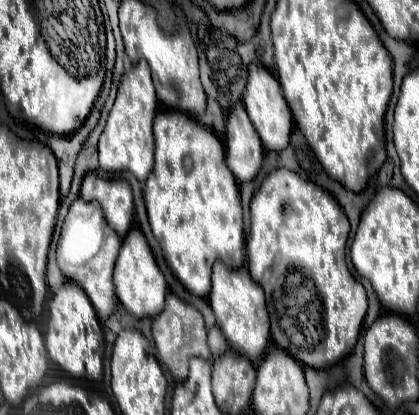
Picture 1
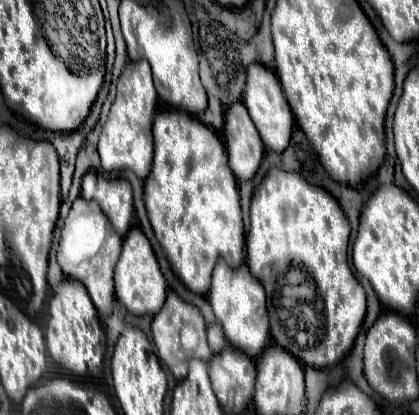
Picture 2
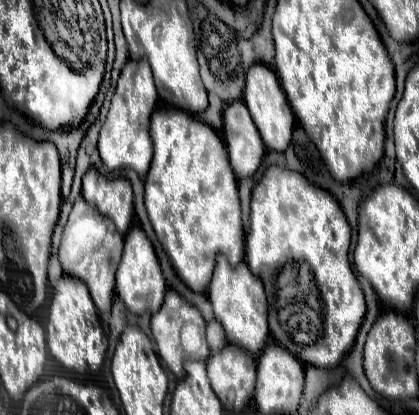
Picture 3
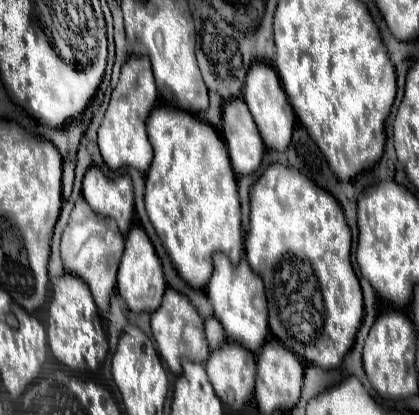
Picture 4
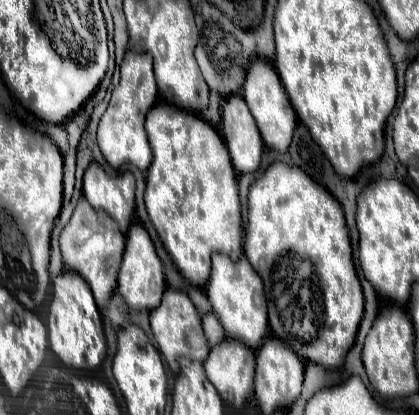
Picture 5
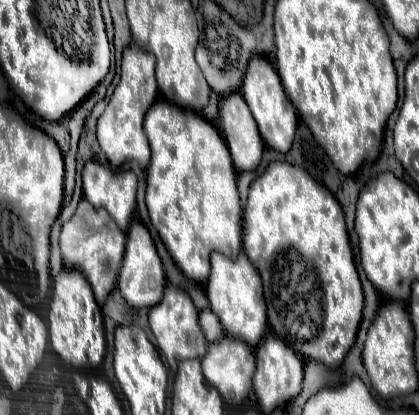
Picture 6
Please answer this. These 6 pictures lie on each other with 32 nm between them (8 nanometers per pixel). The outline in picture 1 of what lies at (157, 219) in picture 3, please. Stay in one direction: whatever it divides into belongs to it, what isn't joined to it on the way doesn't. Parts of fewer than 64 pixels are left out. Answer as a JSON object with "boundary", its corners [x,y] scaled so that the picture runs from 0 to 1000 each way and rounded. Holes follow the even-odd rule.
{"boundary":[[[382,270],[368,284],[368,342],[372,342],[372,390],[344,448],[344,487],[353,506],[353,530],[363,564],[382,583],[391,622],[411,660],[434,680],[434,689],[477,718],[496,713],[501,655],[516,627],[530,627],[544,646],[578,646],[582,636],[582,540],[578,540],[578,492],[568,443],[535,386],[535,352],[511,328],[506,313],[477,304],[439,270]]]}

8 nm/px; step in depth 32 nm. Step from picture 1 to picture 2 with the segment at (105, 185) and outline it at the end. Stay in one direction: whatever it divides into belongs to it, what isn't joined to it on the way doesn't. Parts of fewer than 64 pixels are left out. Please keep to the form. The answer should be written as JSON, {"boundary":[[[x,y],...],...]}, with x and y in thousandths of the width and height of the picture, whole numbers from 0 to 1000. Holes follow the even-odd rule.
{"boundary":[[[210,414],[196,434],[196,477],[234,487],[243,511],[263,530],[267,549],[286,569],[301,569],[320,516],[315,453],[305,434],[253,434],[229,414]]]}

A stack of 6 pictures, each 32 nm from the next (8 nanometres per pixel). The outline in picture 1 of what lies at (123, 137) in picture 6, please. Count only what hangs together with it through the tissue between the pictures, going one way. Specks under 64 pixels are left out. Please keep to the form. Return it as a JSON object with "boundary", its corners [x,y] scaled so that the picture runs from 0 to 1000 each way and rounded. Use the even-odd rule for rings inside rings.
{"boundary":[[[329,149],[310,173],[291,183],[282,236],[263,265],[253,308],[234,342],[234,390],[248,414],[315,414],[334,439],[353,429],[353,414],[368,395],[368,333],[363,333],[363,289],[372,275],[372,222],[358,188],[353,154]]]}

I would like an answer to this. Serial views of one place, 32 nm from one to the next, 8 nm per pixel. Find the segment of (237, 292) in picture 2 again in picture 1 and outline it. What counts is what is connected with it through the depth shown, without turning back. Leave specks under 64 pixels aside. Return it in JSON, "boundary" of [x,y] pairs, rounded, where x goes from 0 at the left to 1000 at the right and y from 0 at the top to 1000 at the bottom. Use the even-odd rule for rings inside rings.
{"boundary":[[[530,631],[511,636],[506,651],[506,704],[501,704],[501,737],[516,757],[520,786],[535,800],[549,839],[573,858],[611,872],[635,848],[644,819],[644,776],[640,747],[630,728],[630,704],[616,684],[601,680],[592,651],[549,651]]]}

